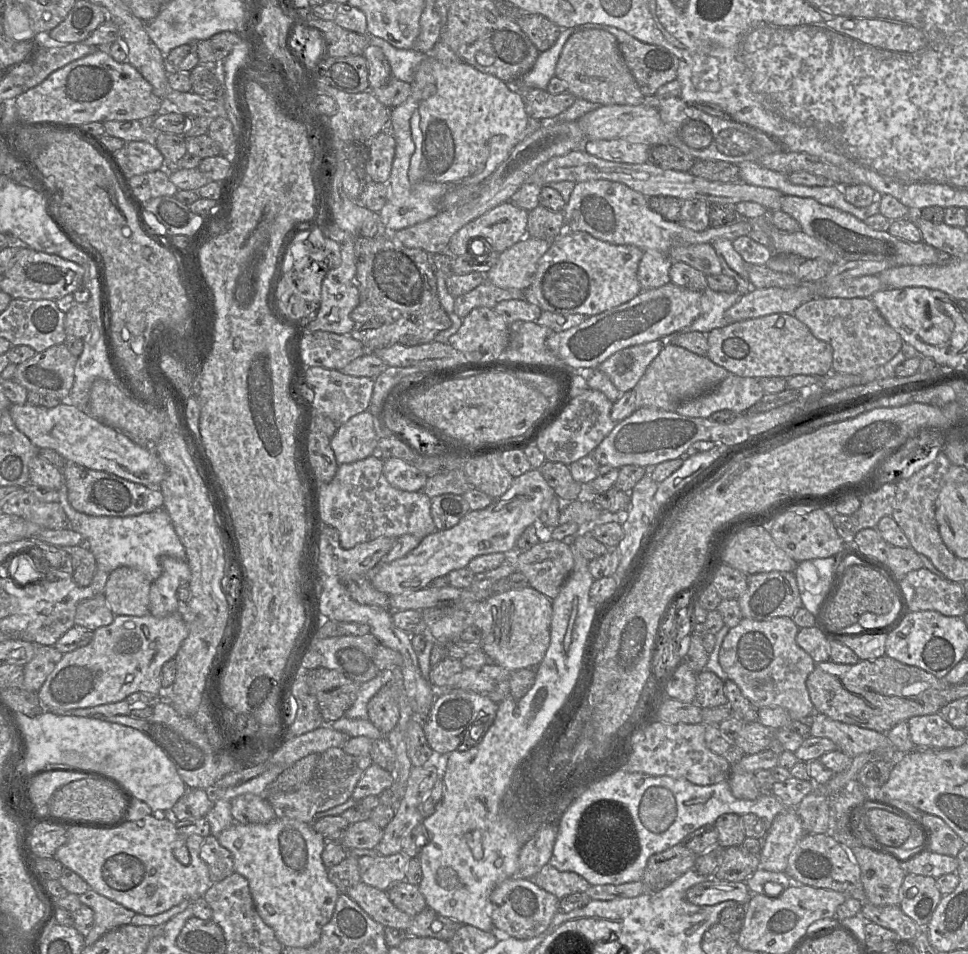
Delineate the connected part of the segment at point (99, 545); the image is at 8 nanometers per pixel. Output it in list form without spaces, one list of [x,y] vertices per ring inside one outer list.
[[[64,476],[58,492],[59,503],[69,520],[68,528],[84,537],[99,569],[111,573],[118,567],[131,567],[144,573],[153,582],[162,574],[162,557],[186,560],[185,548],[174,530],[169,514],[163,508],[129,517],[90,516],[76,511],[69,503]]]

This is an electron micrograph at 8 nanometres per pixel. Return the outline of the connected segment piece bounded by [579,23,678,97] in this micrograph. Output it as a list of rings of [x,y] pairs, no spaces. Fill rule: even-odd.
[[[589,23],[579,27],[600,28],[615,36],[623,59],[645,97],[676,79],[678,58],[666,48],[642,42],[613,26]]]

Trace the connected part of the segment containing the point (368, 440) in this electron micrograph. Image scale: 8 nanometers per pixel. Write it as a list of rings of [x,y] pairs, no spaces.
[[[366,410],[337,425],[330,446],[338,465],[362,460],[374,454],[378,437],[376,421]]]

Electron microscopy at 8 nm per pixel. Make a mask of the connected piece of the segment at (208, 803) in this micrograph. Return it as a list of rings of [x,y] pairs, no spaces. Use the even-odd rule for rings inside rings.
[[[188,788],[170,810],[176,821],[205,817],[213,806],[210,791],[200,788]]]

